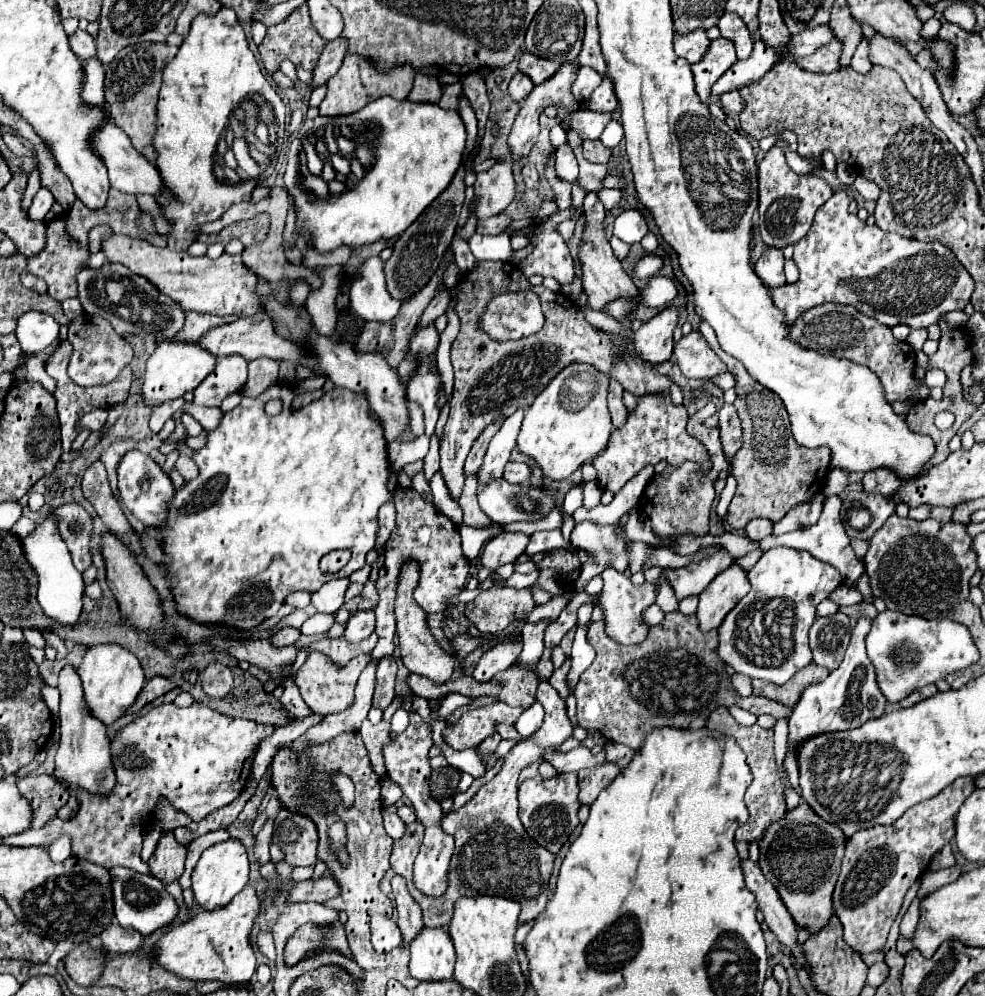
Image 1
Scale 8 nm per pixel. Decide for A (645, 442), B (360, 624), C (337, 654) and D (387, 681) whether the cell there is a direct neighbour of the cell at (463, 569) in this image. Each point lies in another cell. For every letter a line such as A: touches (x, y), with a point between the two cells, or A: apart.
A: apart
B: touches (375, 619)
C: touches (376, 642)
D: touches (384, 655)

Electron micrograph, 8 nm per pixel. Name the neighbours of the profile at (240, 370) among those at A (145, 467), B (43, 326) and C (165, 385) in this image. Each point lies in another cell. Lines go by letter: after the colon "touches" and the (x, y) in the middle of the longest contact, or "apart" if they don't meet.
A: apart
B: apart
C: touches (208, 374)

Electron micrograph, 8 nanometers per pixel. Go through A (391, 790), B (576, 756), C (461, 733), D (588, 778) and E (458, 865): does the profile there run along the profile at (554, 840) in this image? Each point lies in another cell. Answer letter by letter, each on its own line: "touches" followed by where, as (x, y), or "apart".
A: apart
B: touches (568, 772)
C: apart
D: touches (579, 790)
E: touches (524, 826)

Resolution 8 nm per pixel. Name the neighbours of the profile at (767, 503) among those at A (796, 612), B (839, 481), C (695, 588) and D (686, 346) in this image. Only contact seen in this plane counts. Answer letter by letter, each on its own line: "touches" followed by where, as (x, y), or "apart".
A: apart
B: touches (826, 479)
C: apart
D: touches (712, 350)

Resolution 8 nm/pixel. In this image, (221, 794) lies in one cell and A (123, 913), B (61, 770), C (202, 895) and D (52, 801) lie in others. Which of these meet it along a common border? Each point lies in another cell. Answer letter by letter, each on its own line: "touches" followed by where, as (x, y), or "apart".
A: touches (131, 869)
B: touches (114, 775)
C: apart
D: touches (45, 823)

